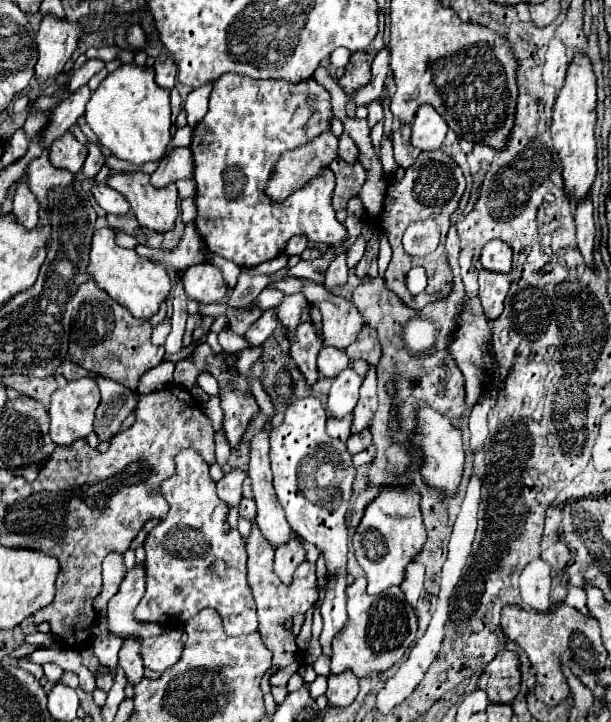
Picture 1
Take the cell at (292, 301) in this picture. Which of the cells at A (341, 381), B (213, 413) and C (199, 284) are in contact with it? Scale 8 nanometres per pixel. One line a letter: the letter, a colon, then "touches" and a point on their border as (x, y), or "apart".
A: apart
B: apart
C: apart

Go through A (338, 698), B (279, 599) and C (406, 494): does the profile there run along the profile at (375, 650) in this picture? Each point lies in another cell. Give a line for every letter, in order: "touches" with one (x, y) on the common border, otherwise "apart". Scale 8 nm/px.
A: touches (344, 671)
B: apart
C: touches (380, 591)

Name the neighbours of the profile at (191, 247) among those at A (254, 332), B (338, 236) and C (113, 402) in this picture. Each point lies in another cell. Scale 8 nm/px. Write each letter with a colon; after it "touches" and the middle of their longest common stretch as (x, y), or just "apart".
A: apart
B: touches (199, 235)
C: apart

